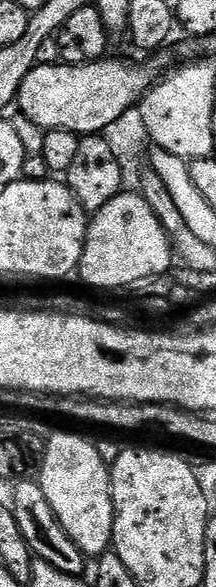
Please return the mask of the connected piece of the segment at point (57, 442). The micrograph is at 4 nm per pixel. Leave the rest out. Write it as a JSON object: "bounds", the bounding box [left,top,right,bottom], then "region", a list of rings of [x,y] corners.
{"bounds":[40,432,114,556],"region":[[[58,432],[45,445],[40,483],[48,506],[52,506],[60,526],[64,526],[83,556],[103,556],[114,543],[114,499],[110,493],[110,468],[100,458],[97,443],[70,432]]]}

